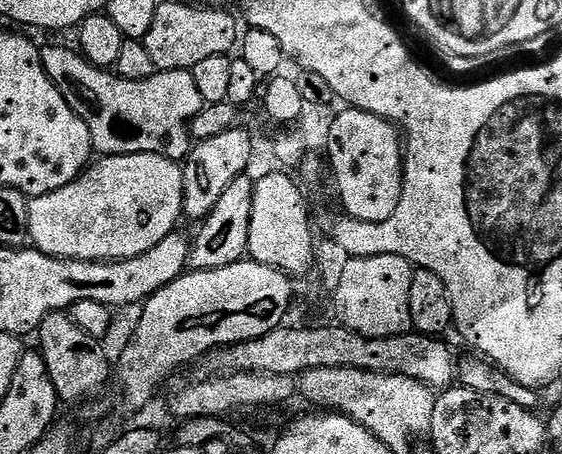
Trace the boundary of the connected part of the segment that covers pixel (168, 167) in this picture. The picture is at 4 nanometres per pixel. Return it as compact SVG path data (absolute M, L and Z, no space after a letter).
M155 153L102 157L72 183L33 198L27 211L27 231L33 248L49 257L67 257L73 261L123 261L144 255L144 251L156 247L160 239L175 232L177 225L174 224L183 209L184 190L179 162Z

